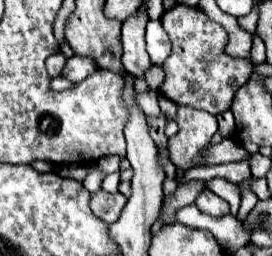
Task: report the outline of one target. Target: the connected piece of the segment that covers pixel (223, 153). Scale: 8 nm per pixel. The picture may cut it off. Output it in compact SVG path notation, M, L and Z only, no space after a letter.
M223 138L223 142L209 148L207 164L225 164L225 162L241 162L247 158L247 150L231 138Z

